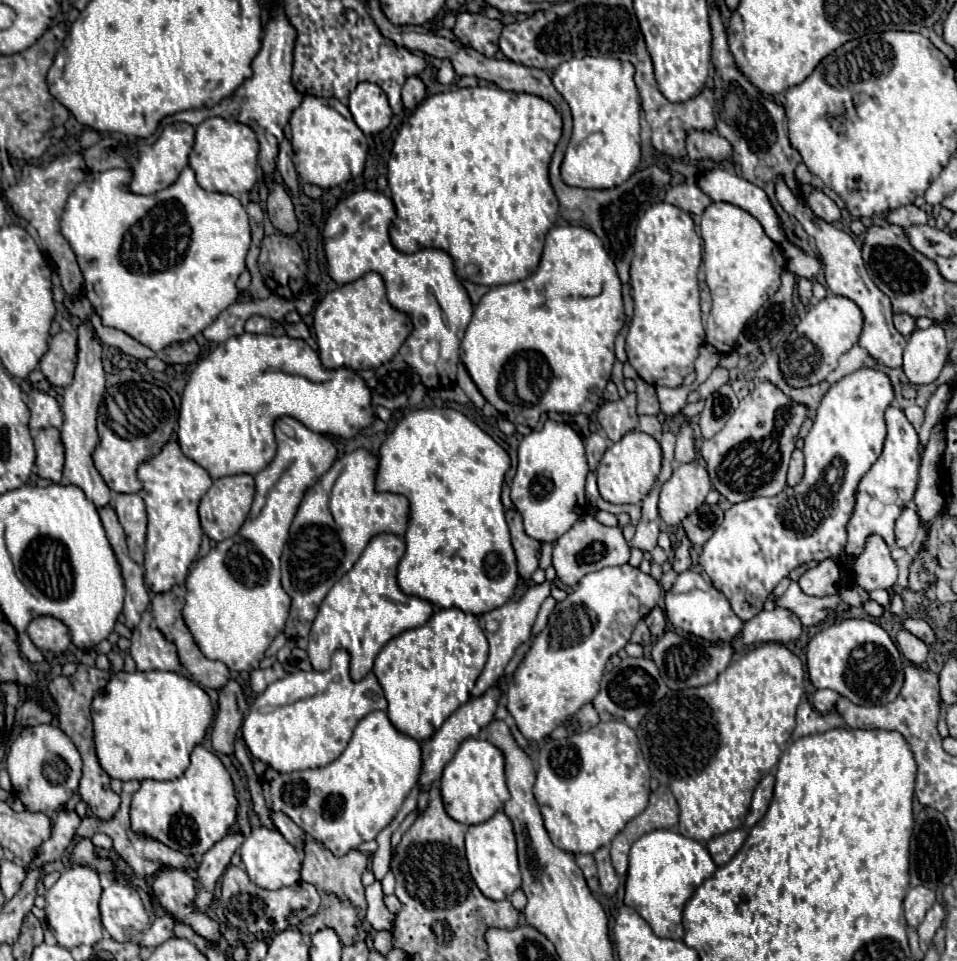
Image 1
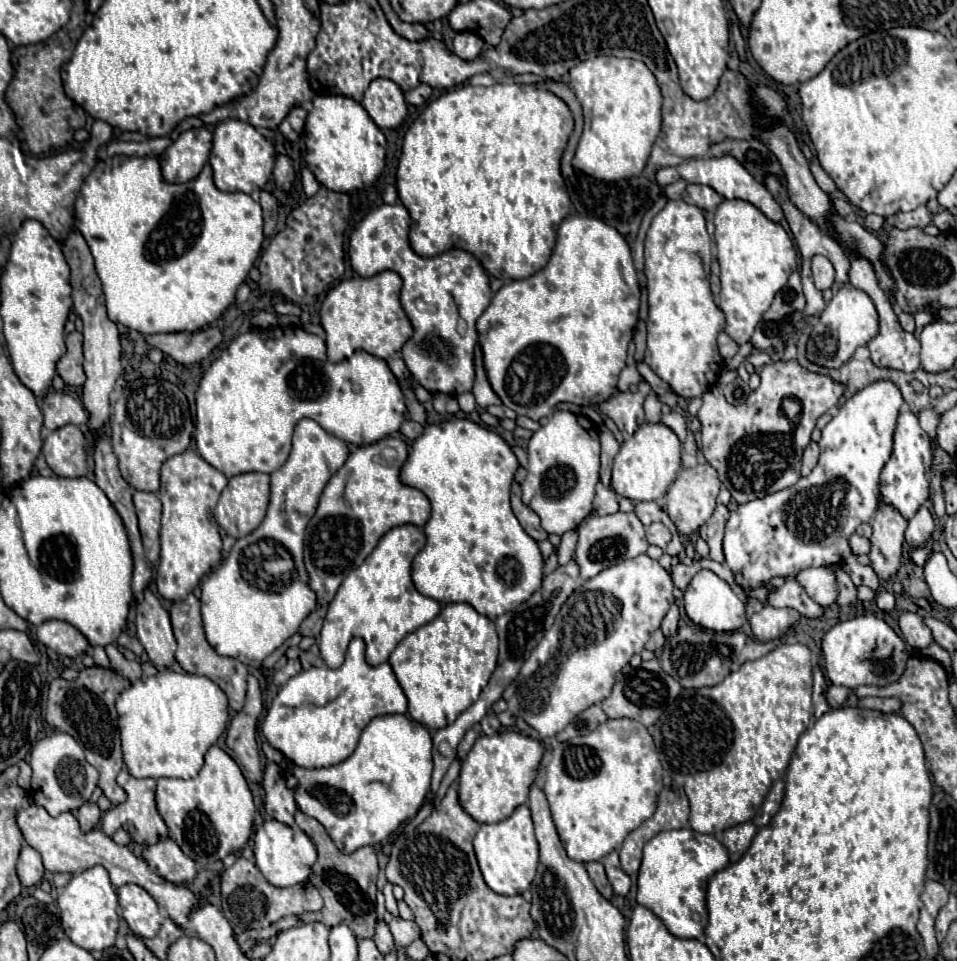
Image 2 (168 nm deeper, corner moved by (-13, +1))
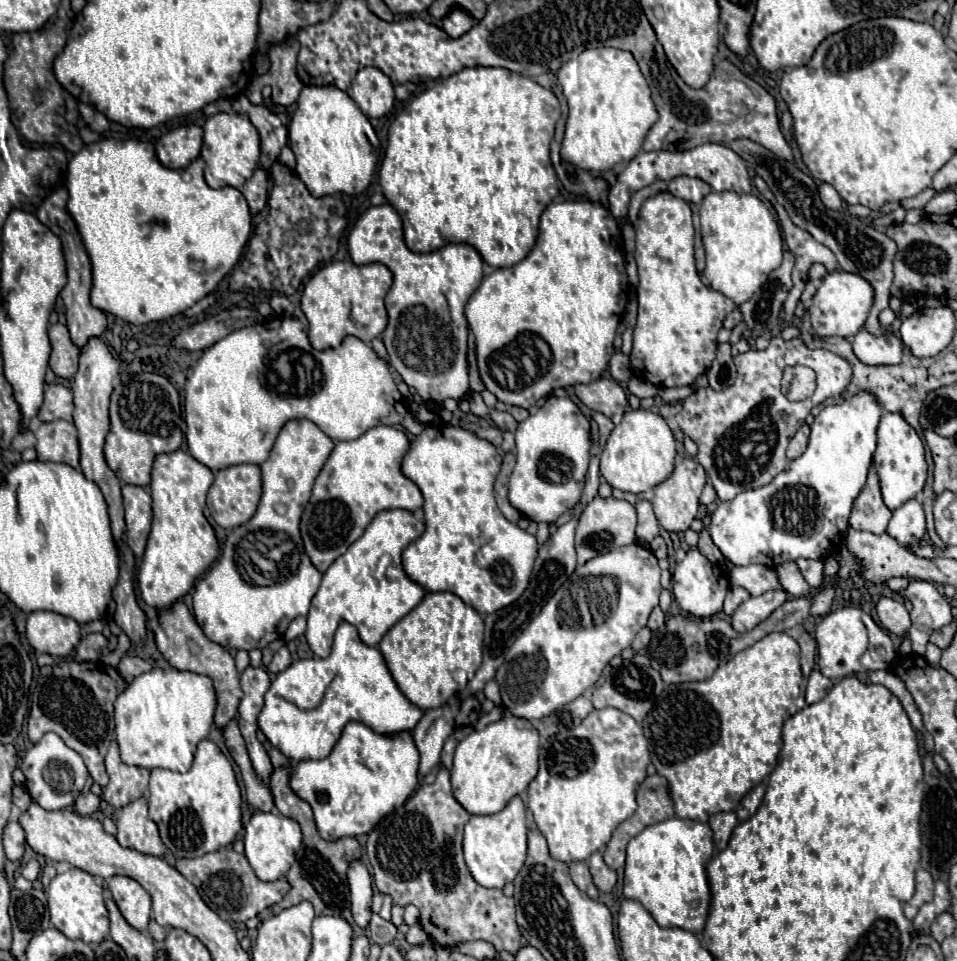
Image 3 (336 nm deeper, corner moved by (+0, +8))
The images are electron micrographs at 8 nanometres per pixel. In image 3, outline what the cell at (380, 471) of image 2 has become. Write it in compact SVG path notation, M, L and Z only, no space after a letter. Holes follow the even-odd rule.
M374 426L352 442L338 442L316 478L312 498L302 514L302 540L312 564L324 572L368 526L382 510L422 508L420 488L402 474L400 464L410 450L406 434L392 426ZM346 446L346 448L340 448Z

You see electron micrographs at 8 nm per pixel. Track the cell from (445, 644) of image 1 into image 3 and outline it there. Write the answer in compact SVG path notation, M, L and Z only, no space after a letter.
M428 592L412 612L408 612L400 622L396 622L386 632L378 648L384 654L388 670L394 676L400 690L404 692L404 696L422 710L430 710L444 706L454 694L465 690L470 681L468 672L472 672L474 676L474 672L482 664L482 640L484 640L484 620L474 608L464 604L452 592Z

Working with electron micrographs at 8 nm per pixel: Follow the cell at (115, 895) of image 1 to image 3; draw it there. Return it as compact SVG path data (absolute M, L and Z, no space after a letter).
M112 876L106 886L112 892L112 898L118 904L126 922L132 928L144 932L148 928L152 912L150 894L134 878L128 876Z

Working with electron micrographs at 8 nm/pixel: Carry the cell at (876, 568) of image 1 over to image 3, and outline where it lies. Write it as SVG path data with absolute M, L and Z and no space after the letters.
M874 464L868 470L868 480L854 500L852 514L850 514L850 526L854 530L866 530L872 534L882 534L892 518L892 512L884 506L880 486L878 486L878 474Z

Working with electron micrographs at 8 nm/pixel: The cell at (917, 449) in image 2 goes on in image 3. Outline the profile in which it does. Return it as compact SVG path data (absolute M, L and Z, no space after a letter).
M886 412L878 426L878 448L874 454L876 470L880 476L880 488L882 498L890 510L900 508L904 502L914 498L918 492L922 492L926 482L926 460L924 460L924 446L918 434L900 418L900 414Z

